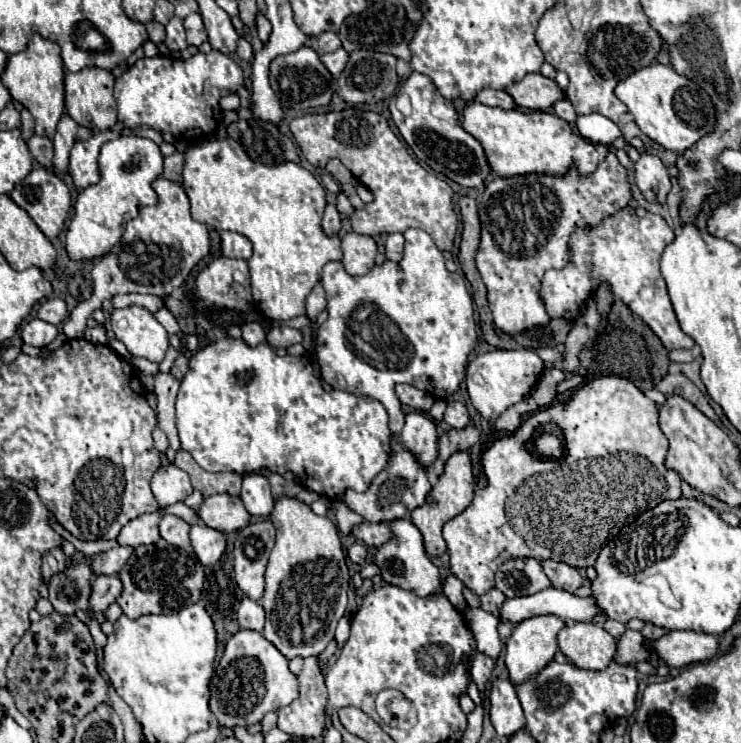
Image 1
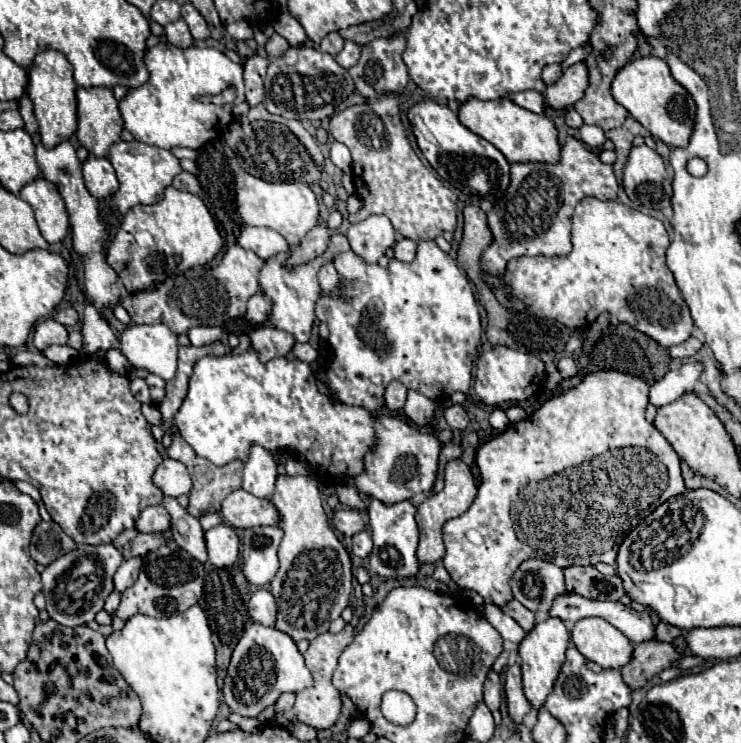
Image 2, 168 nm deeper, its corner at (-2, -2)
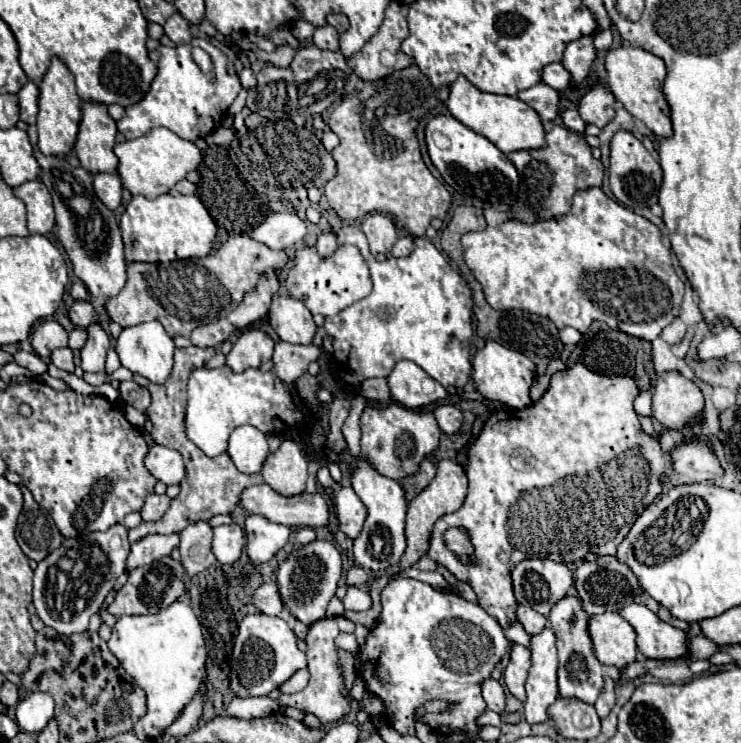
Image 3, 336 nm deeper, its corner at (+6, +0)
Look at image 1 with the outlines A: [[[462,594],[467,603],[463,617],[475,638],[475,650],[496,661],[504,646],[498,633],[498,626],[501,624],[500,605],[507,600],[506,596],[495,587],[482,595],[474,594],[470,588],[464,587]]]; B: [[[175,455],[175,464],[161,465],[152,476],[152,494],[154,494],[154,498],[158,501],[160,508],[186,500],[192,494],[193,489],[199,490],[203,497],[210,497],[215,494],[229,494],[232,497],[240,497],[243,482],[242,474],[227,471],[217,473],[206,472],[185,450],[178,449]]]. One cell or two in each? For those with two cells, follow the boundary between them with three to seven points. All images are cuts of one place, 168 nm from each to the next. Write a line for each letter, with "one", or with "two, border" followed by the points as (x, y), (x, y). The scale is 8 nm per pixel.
A: two, border (467, 607), (481, 607), (498, 617)
B: two, border (174, 465), (177, 465), (187, 473), (193, 488)

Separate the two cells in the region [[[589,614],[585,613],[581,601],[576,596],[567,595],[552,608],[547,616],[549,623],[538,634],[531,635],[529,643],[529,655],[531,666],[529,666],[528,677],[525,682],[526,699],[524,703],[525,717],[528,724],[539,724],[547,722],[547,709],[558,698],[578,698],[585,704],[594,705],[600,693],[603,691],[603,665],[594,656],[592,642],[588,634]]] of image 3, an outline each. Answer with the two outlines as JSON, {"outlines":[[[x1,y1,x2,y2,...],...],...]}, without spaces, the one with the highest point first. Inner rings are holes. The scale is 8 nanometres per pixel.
{"outlines":[[[567,595,552,608,548,625,556,634,557,656,557,685,559,698,578,698,585,704,594,705,603,691,603,665,594,656,592,642,588,634,589,614,585,613,581,601,576,596]],[[549,625,545,626,538,634,530,637,529,655,531,657,531,666,529,666,528,677,525,682,527,698,524,703,526,721,530,725,549,721,547,709,559,698,557,685,559,659,556,641,556,634]]]}

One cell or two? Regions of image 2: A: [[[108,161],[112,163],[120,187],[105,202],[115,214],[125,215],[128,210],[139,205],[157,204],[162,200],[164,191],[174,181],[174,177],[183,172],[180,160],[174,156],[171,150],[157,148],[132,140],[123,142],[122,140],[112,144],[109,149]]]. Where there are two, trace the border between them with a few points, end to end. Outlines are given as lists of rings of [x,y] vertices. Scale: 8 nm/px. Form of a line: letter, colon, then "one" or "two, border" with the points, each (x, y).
A: one

